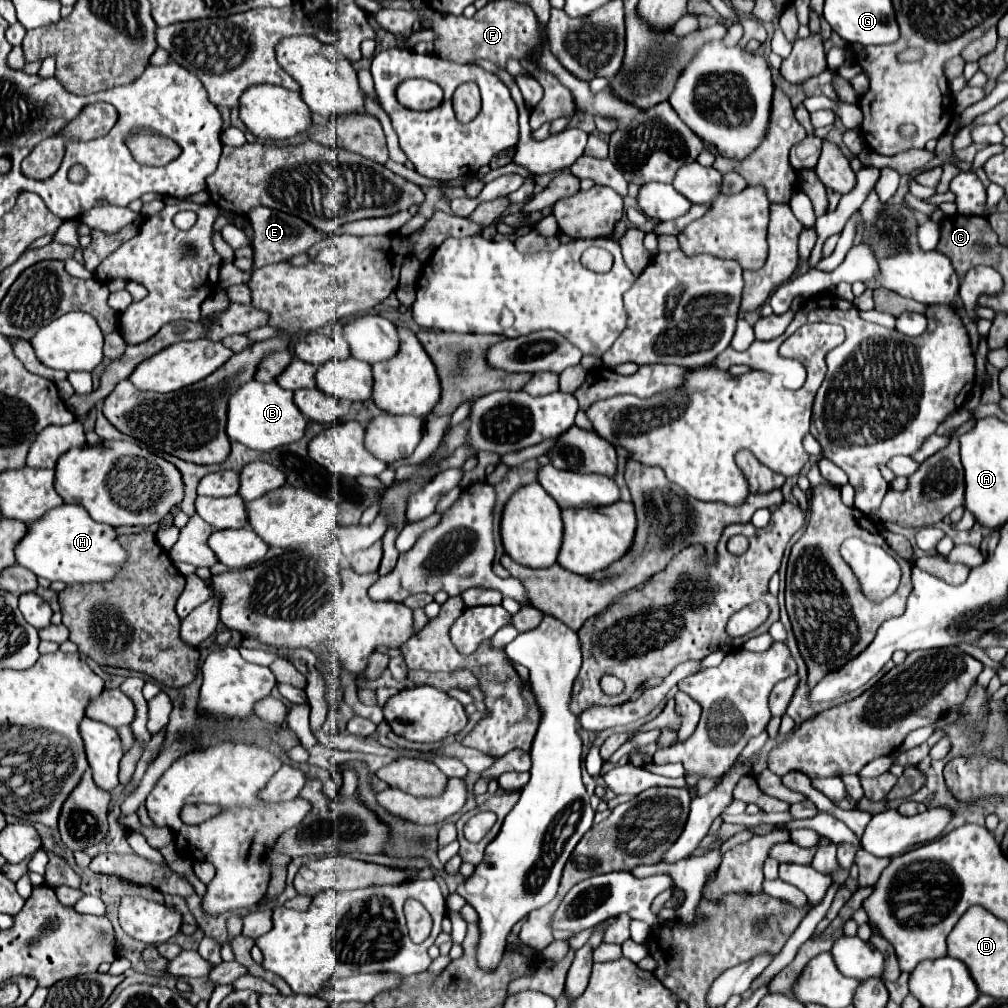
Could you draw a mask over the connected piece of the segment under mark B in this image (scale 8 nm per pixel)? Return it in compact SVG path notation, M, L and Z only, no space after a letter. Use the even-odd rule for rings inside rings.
M248 382L238 390L228 402L228 426L226 434L230 440L236 440L252 450L270 452L278 446L286 446L304 438L310 420L298 410L294 404L294 392L284 390L278 384L262 384L262 382Z

